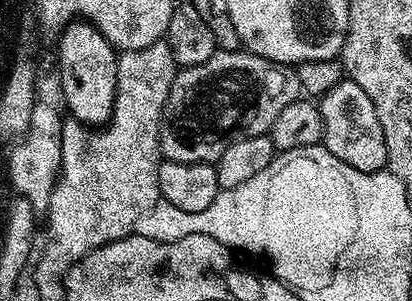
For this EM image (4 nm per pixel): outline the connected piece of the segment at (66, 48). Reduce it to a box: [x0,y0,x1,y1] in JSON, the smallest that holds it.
[58,22,119,126]

